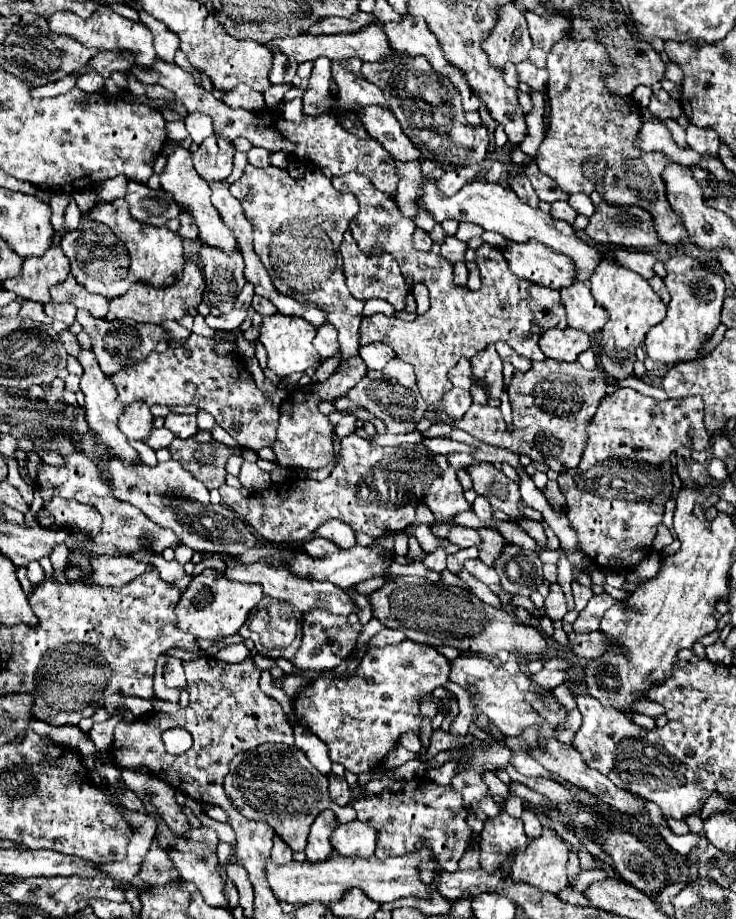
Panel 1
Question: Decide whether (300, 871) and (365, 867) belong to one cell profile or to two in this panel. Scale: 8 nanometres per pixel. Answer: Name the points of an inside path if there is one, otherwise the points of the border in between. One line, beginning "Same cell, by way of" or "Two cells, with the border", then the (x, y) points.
Same cell, by way of (317, 877)

